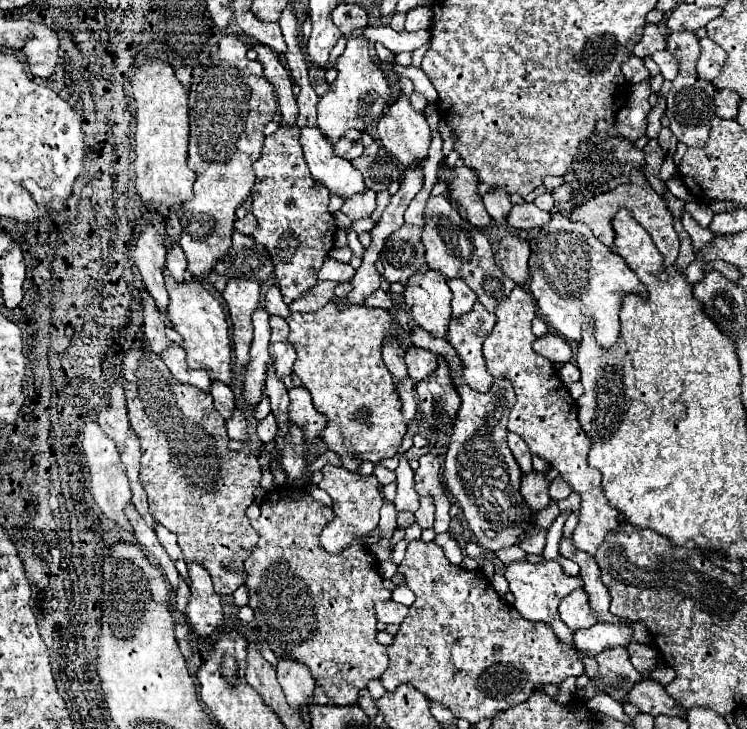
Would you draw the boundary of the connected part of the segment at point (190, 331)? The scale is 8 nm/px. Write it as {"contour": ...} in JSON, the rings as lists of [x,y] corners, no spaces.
{"contour":[[[164,269],[164,281],[170,295],[170,303],[166,307],[166,317],[170,319],[172,327],[182,335],[182,349],[186,351],[186,361],[192,369],[208,371],[210,379],[224,381],[230,385],[232,379],[232,349],[228,339],[228,323],[222,311],[222,305],[204,289],[204,285],[190,277],[184,283],[172,279],[168,269]]]}

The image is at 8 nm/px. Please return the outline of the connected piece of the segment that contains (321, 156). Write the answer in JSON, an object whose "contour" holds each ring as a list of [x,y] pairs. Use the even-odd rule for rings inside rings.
{"contour":[[[302,127],[300,145],[312,177],[324,183],[330,193],[338,193],[348,199],[354,193],[366,191],[360,171],[354,169],[350,161],[334,155],[332,143],[326,139],[326,135],[322,135],[318,127]]]}

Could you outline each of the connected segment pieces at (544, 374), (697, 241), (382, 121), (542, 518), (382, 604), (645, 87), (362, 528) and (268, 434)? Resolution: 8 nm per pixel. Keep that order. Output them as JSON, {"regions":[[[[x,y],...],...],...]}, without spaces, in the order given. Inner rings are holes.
{"regions":[[[[516,285],[508,299],[502,301],[494,313],[498,321],[484,341],[484,361],[488,365],[490,375],[494,375],[496,379],[506,377],[514,387],[516,403],[510,411],[508,431],[520,435],[534,455],[554,465],[558,473],[564,477],[564,481],[568,481],[572,489],[582,495],[580,521],[576,527],[616,527],[618,511],[604,497],[600,485],[602,473],[598,473],[598,469],[590,467],[586,461],[592,441],[578,423],[576,401],[558,377],[554,363],[546,361],[532,349],[532,343],[536,339],[530,331],[530,323],[536,315],[532,295]]],[[[684,211],[684,215],[682,215],[682,225],[684,225],[684,229],[688,231],[688,235],[690,235],[690,239],[692,239],[692,245],[694,245],[694,251],[696,251],[696,253],[700,251],[700,247],[706,245],[706,241],[712,239],[712,231],[700,227],[700,225],[688,215],[688,211]]],[[[400,95],[378,119],[382,145],[404,165],[422,163],[430,147],[430,127],[422,111],[410,105],[408,95]]],[[[552,499],[552,503],[548,503],[548,507],[534,514],[533,520],[536,525],[548,530],[558,515],[558,503]]],[[[392,599],[390,601],[378,601],[374,605],[374,611],[376,611],[378,621],[382,621],[382,623],[402,623],[404,617],[408,615],[408,607],[400,605]]],[[[650,79],[632,85],[626,105],[616,115],[616,129],[620,137],[636,141],[646,133],[646,115],[652,109],[652,105],[648,103],[650,93]]],[[[330,463],[322,467],[322,473],[324,473],[324,479],[320,481],[318,487],[332,497],[336,519],[330,525],[326,525],[326,529],[320,535],[320,543],[328,553],[340,553],[346,549],[346,545],[360,543],[362,535],[368,535],[372,529],[378,527],[378,519],[380,519],[378,513],[382,507],[382,493],[378,491],[380,483],[374,475],[364,477]]],[[[272,413],[266,415],[266,417],[258,423],[258,429],[256,429],[256,433],[258,433],[258,437],[260,437],[262,443],[270,443],[270,441],[274,441],[276,431],[278,431],[278,423],[276,423],[276,419],[274,419]]]]}

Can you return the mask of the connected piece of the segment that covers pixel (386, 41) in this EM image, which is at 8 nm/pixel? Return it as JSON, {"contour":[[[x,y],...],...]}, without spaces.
{"contour":[[[366,27],[364,35],[372,43],[382,43],[386,49],[390,49],[396,55],[402,53],[402,51],[416,51],[426,41],[430,41],[428,29],[420,29],[420,31],[414,31],[414,33],[408,33],[408,31],[396,33],[390,27]]]}

